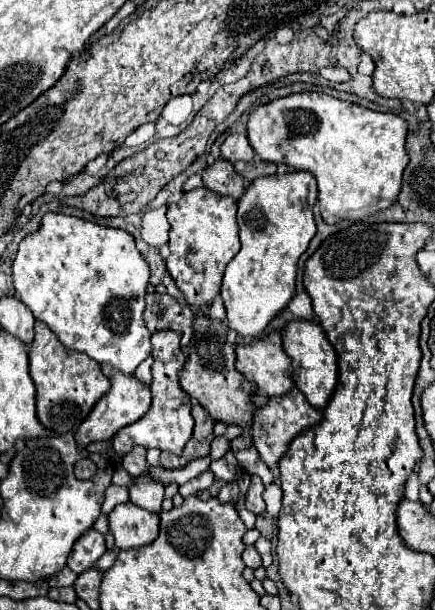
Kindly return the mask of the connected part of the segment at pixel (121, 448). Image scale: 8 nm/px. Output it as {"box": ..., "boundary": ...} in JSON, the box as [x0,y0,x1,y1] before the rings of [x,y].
{"box":[111,330,193,456],"boundary":[[[161,330],[161,332],[153,334],[151,342],[153,342],[153,358],[155,358],[155,362],[151,366],[151,408],[143,418],[121,428],[113,436],[111,444],[117,454],[127,454],[133,446],[145,446],[145,448],[167,450],[167,452],[181,456],[183,448],[189,442],[191,432],[193,432],[191,398],[181,390],[181,384],[179,384],[179,372],[185,368],[185,362],[187,362],[187,358],[181,352],[181,334],[177,334],[173,330]]]}

